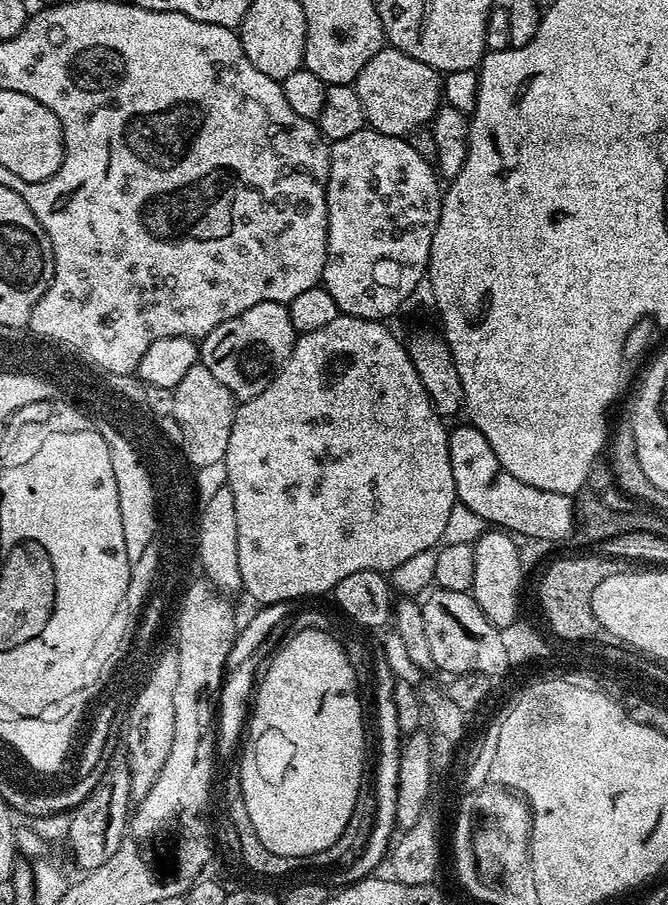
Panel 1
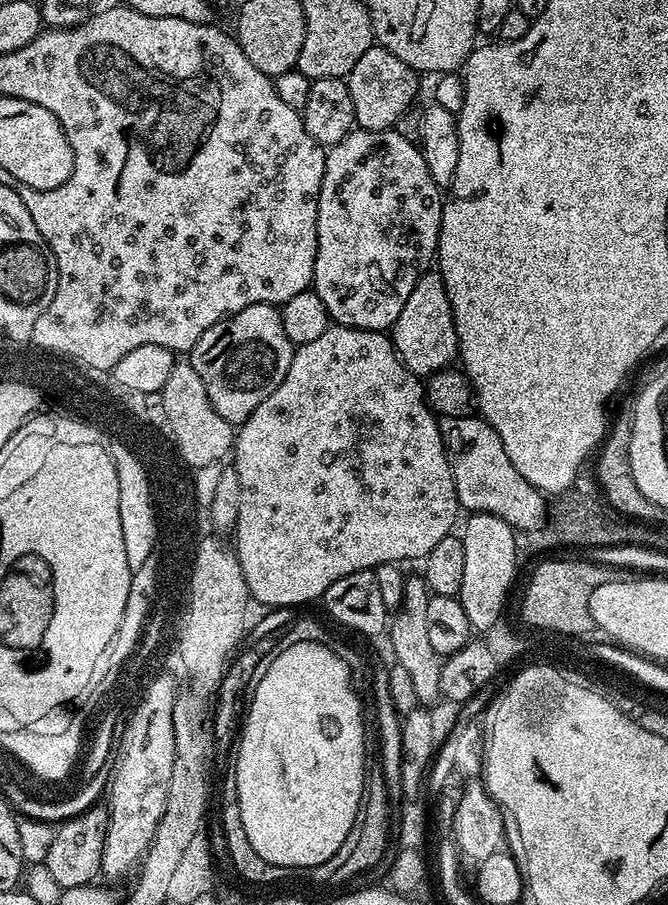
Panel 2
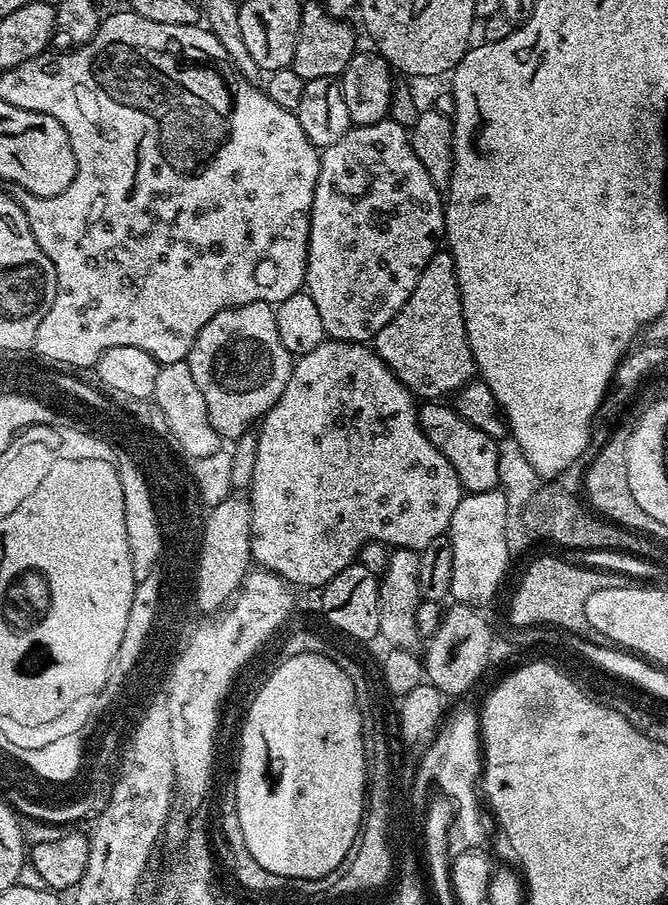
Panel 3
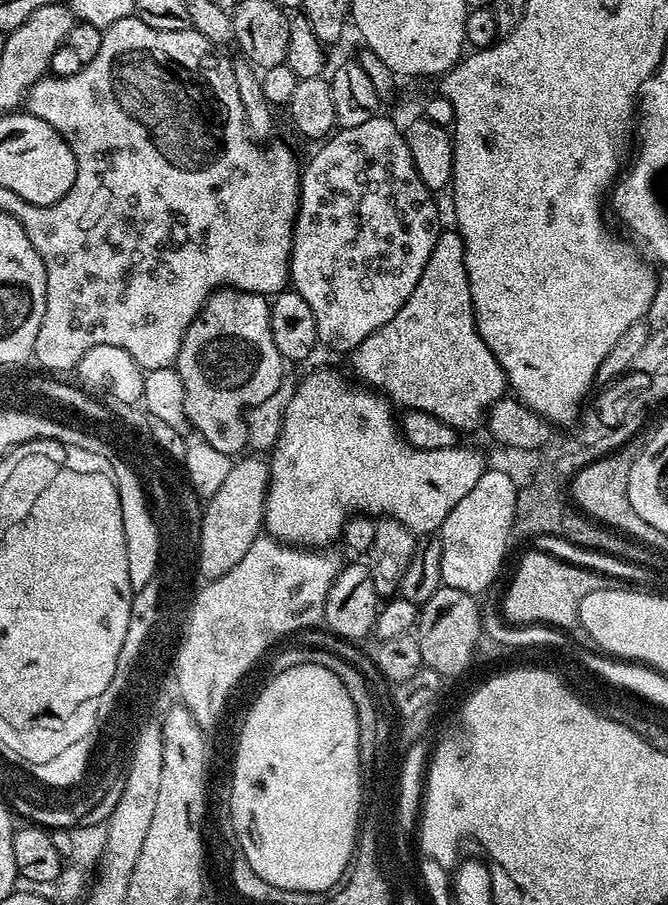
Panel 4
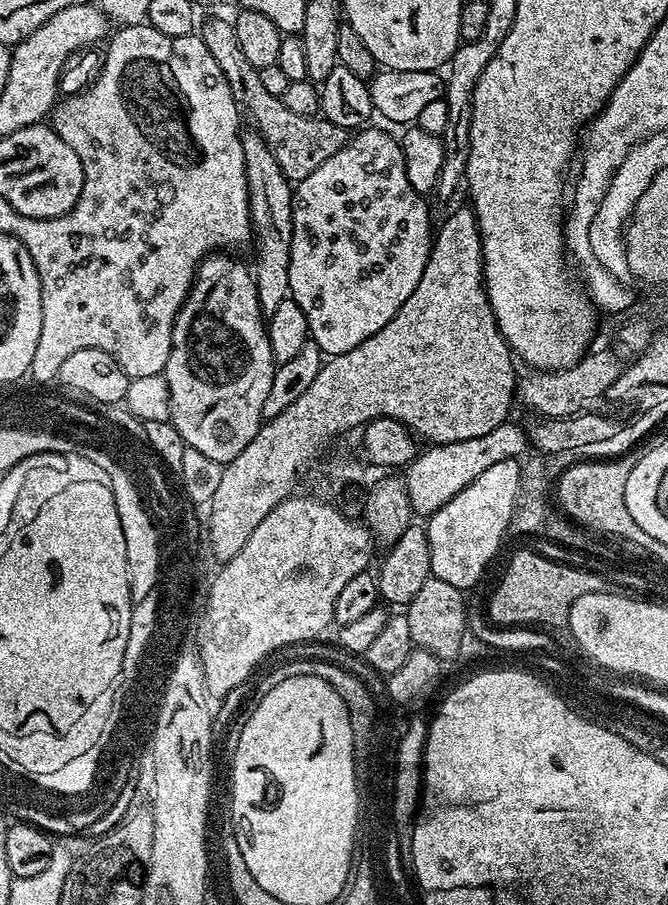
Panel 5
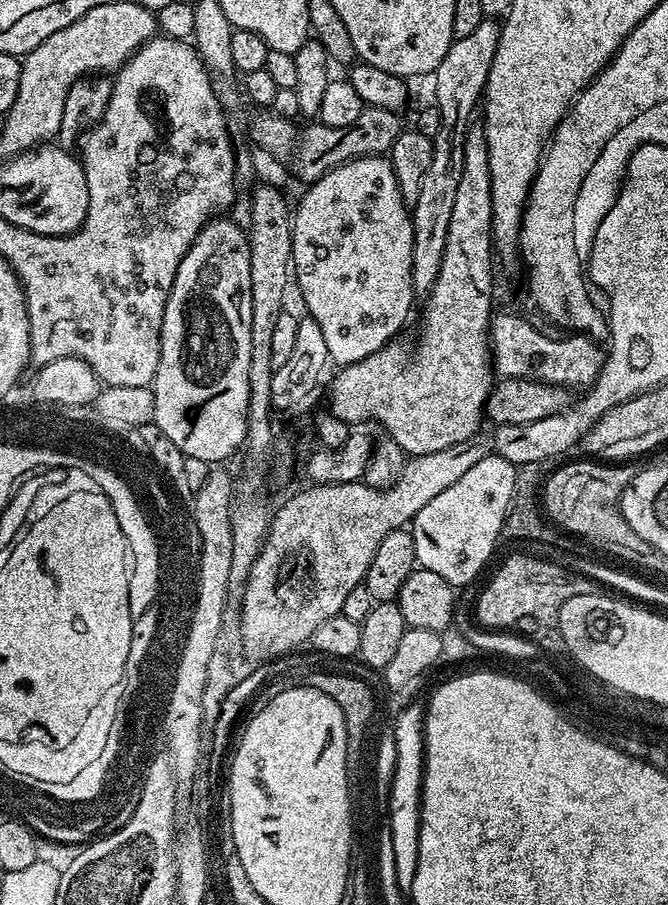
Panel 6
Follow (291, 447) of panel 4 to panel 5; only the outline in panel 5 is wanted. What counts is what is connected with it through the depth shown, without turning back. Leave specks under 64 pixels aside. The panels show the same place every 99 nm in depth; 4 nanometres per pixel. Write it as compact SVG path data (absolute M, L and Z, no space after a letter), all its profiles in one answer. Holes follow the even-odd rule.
M505 422L494 426L490 434L482 434L479 438L466 438L466 442L450 442L449 444L433 444L425 447L403 473L404 484L408 491L409 502L413 513L427 518L438 511L454 494L466 490L478 474L490 470L497 462L506 462L523 457L529 451L530 441L523 427Z

